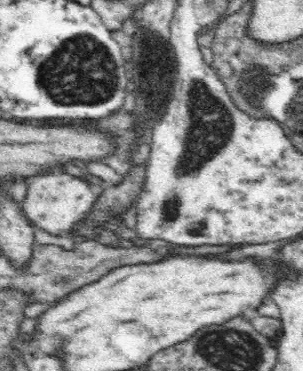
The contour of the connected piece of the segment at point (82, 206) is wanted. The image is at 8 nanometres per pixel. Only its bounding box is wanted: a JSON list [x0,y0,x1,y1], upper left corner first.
[22,171,98,234]

